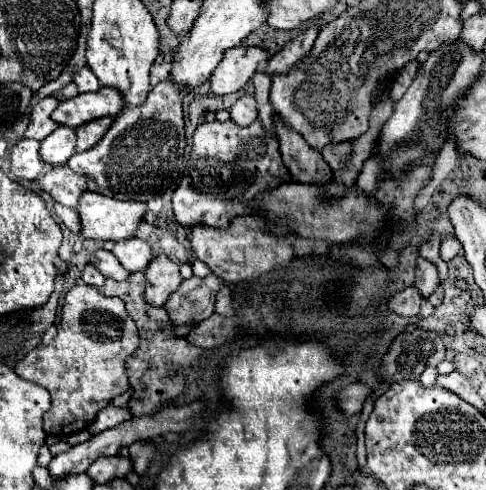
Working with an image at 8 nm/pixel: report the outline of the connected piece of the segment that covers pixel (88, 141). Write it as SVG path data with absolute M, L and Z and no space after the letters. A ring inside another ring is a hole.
M102 117L90 123L84 123L80 127L76 127L76 151L88 151L90 147L94 147L94 143L98 143L102 139L102 135L108 131L108 125L112 125L112 117Z

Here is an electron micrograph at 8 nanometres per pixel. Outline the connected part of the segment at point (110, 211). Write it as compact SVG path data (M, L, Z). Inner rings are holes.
M84 191L76 211L80 215L82 237L98 241L122 241L136 233L136 227L146 211L146 203L118 201L100 193Z

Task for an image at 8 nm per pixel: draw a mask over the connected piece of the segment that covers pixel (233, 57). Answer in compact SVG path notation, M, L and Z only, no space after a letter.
M260 47L228 49L210 77L210 91L214 95L230 95L240 91L256 73L258 63L266 59L268 55Z

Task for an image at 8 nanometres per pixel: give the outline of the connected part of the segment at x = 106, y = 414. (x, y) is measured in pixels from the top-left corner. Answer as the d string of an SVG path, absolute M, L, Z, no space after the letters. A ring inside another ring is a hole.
M107 405L104 409L100 410L96 416L96 419L92 421L92 425L89 425L87 430L91 435L96 435L106 429L130 419L132 413L130 413L130 407L124 405L124 407L114 407L114 405Z

